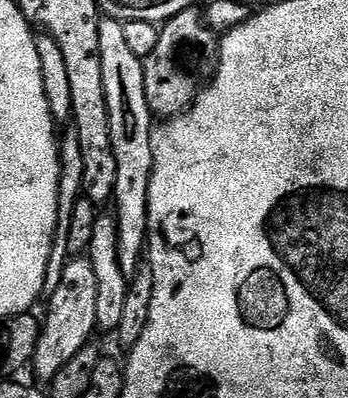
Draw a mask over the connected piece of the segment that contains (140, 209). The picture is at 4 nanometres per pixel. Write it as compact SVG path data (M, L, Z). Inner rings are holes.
M118 20L99 21L101 78L105 78L105 102L109 106L109 130L113 138L113 158L117 158L117 186L113 215L117 222L117 258L123 275L130 278L144 263L149 226L149 182L153 174L153 113L145 94L143 61L129 50L125 30Z

